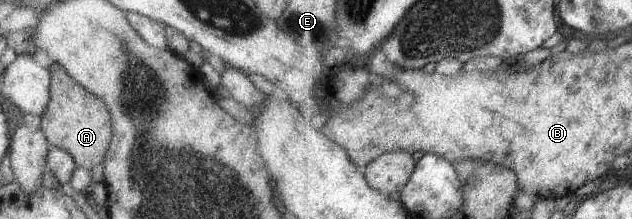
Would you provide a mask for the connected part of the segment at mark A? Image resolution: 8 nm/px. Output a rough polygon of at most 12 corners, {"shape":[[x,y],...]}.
{"shape":[[57,62],[40,128],[79,167],[102,165],[105,104]]}

